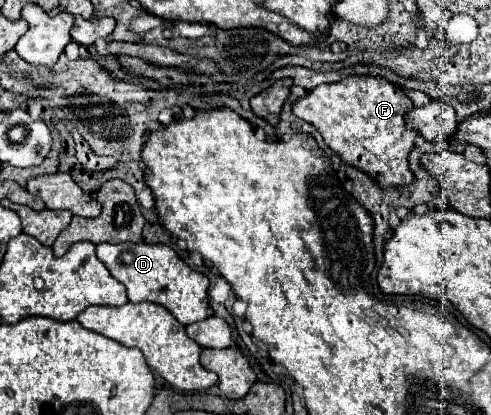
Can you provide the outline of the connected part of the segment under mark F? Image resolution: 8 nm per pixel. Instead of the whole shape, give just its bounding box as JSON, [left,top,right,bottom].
[293,76,417,188]

